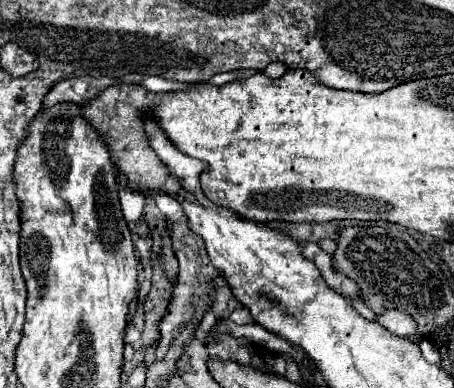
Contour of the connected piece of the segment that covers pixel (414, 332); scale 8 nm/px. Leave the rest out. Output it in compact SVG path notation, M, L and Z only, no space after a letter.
M384 310L382 314L376 314L376 322L380 322L384 328L394 332L396 336L402 338L412 338L412 340L422 340L422 334L416 328L416 322L412 316L400 310Z

